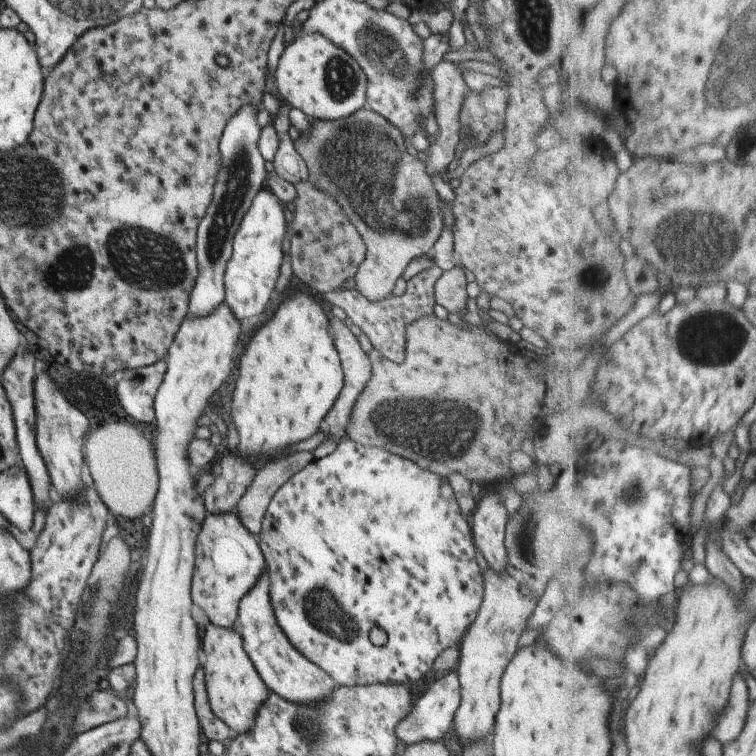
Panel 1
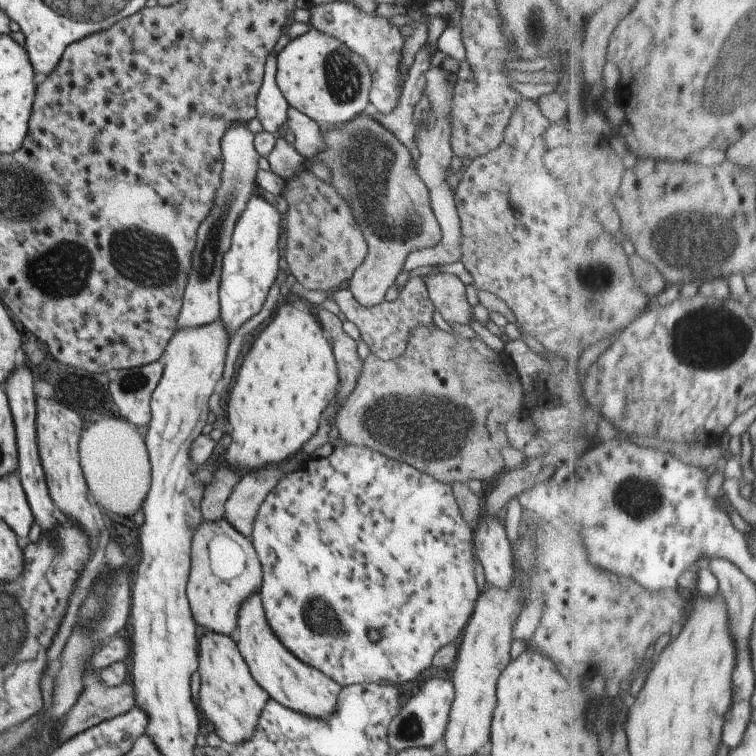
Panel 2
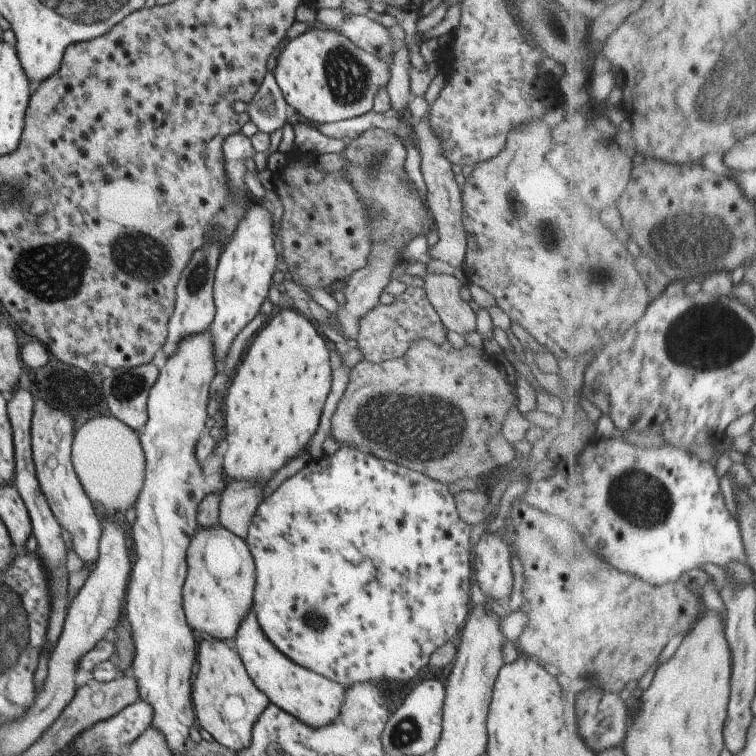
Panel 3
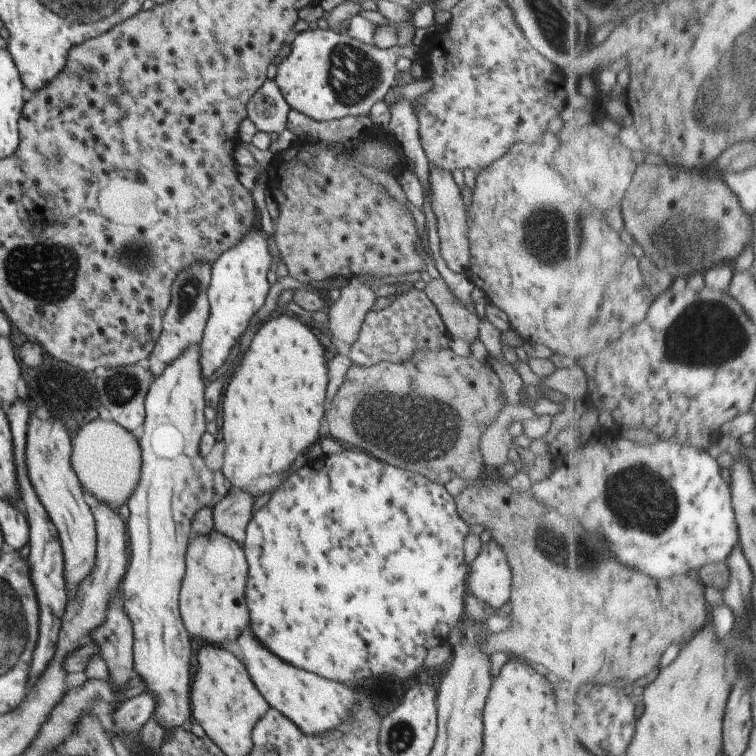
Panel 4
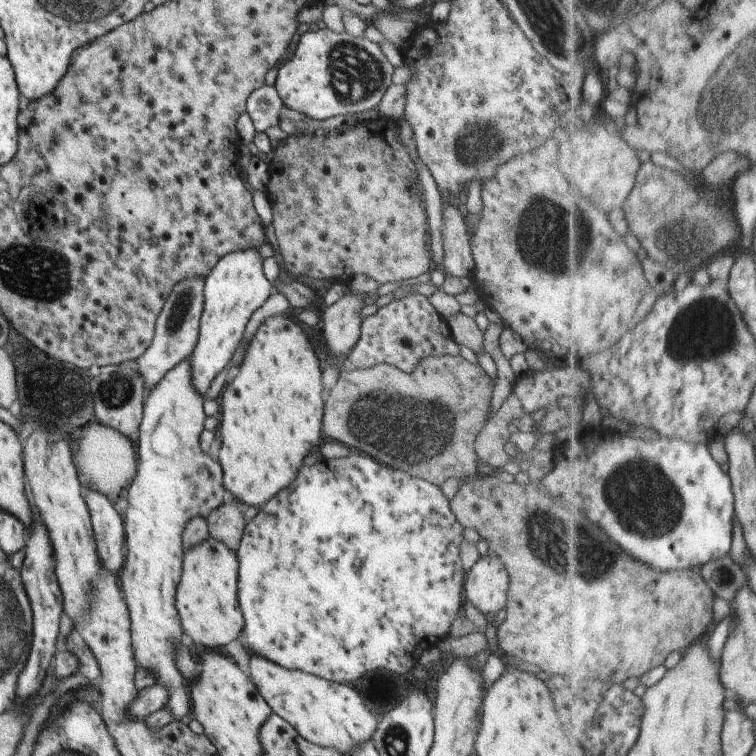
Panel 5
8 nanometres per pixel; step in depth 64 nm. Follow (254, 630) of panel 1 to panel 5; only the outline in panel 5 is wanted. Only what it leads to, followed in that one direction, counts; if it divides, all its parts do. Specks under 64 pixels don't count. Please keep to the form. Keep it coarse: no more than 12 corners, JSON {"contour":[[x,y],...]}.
{"contour":[[259,655],[248,666],[301,738],[349,754],[377,717],[349,685]]}

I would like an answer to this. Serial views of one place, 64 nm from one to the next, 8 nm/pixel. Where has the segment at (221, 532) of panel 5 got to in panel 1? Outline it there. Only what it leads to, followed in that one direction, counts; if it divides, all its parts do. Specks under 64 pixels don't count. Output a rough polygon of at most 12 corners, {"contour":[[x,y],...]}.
{"contour":[[299,451],[260,463],[233,508],[257,536],[277,489],[312,460]]}

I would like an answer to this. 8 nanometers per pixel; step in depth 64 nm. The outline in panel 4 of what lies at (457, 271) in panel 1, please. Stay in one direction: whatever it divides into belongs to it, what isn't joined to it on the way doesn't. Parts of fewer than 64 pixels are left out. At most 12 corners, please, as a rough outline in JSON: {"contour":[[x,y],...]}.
{"contour":[[441,277],[419,285],[449,336],[469,346],[477,316],[455,298]]}

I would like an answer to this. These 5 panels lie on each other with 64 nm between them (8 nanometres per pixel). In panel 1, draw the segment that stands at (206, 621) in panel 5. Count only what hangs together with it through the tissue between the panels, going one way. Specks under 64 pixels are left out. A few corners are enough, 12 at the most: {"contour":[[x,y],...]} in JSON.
{"contour":[[231,510],[206,513],[191,600],[217,627],[263,572],[257,536]]}

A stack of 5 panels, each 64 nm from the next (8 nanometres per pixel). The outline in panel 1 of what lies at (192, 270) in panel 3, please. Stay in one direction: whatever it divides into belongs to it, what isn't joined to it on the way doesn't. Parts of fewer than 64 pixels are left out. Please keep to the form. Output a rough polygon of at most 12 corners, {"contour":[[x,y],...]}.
{"contour":[[253,106],[226,122],[186,316],[224,300],[232,240],[268,168]]}

